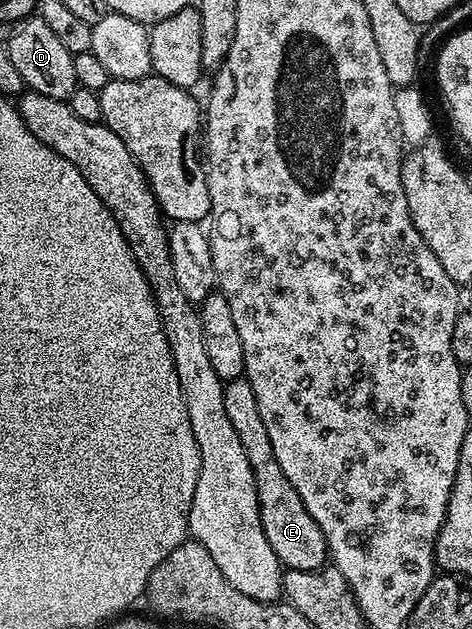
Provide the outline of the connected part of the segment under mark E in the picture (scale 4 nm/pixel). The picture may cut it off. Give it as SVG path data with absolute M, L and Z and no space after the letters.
M245 380L225 381L224 410L228 414L228 422L240 437L240 446L244 446L244 454L248 454L248 466L252 466L252 474L256 482L260 522L264 526L264 534L268 538L268 546L276 550L276 558L286 570L316 570L323 567L328 560L326 539L316 526L316 518L308 514L300 494L284 478L284 470L280 470L280 462L276 462L276 454L272 450L272 442L268 438L268 430L264 430L264 422L258 416L258 407L252 386Z

